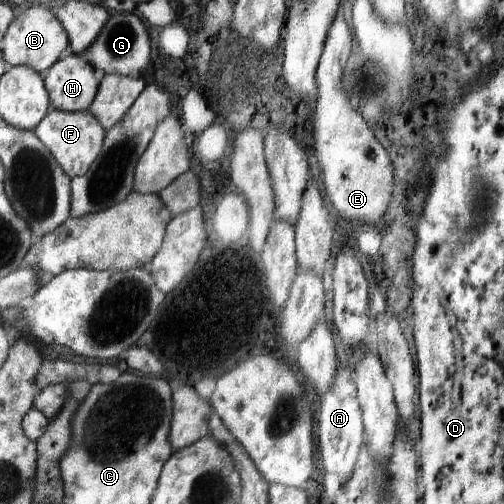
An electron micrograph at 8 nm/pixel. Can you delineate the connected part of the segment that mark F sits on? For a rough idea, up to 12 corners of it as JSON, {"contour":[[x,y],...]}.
{"contour":[[54,109],[33,131],[73,179],[106,130],[90,110]]}

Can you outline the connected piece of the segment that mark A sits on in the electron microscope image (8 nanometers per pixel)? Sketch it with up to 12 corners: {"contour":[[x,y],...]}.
{"contour":[[349,367],[320,397],[324,472],[346,484],[365,428]]}

